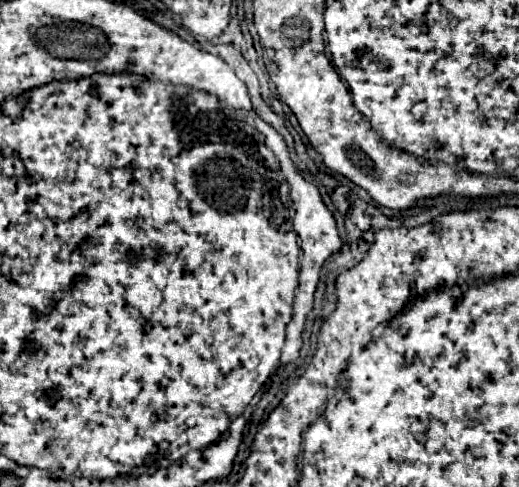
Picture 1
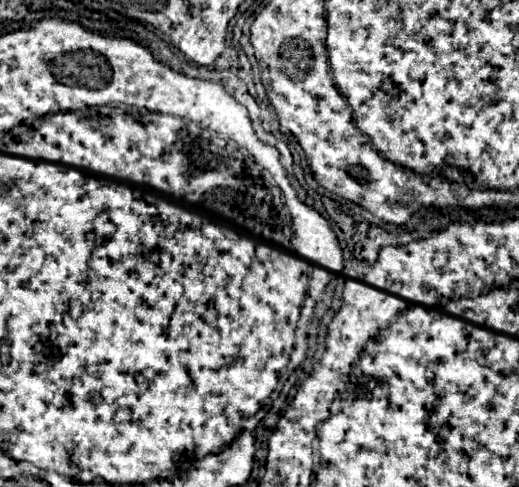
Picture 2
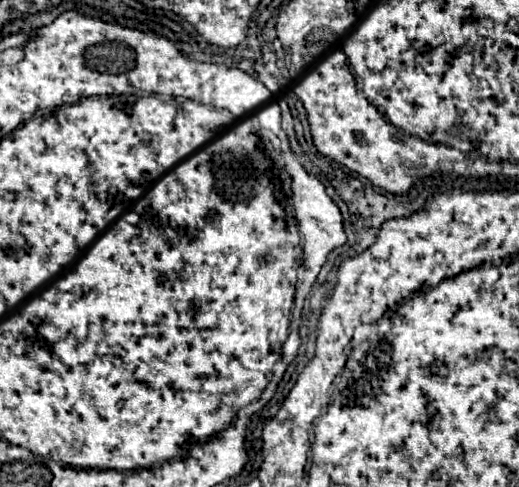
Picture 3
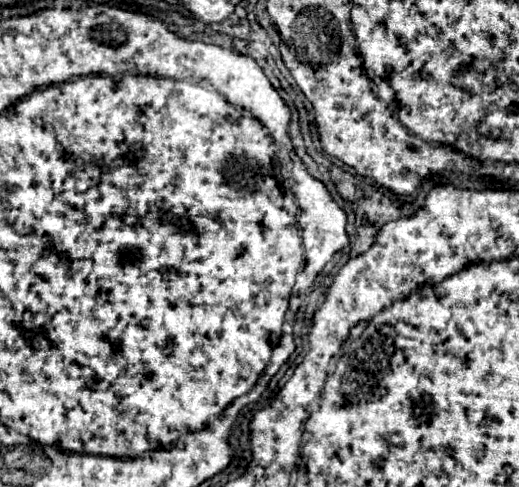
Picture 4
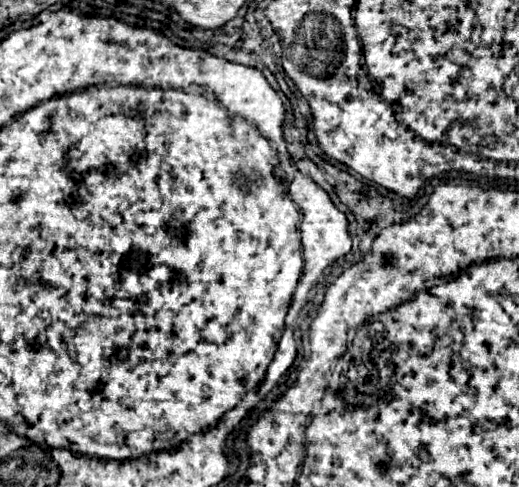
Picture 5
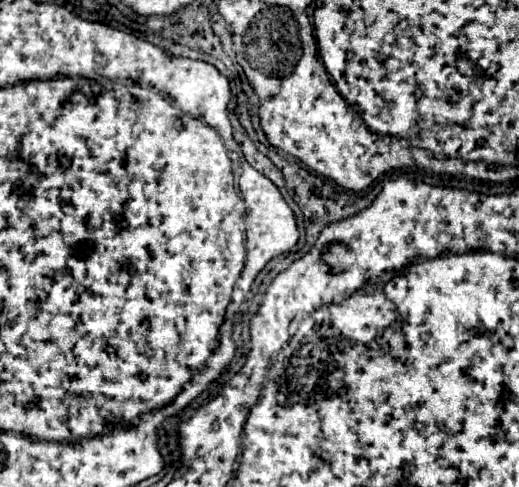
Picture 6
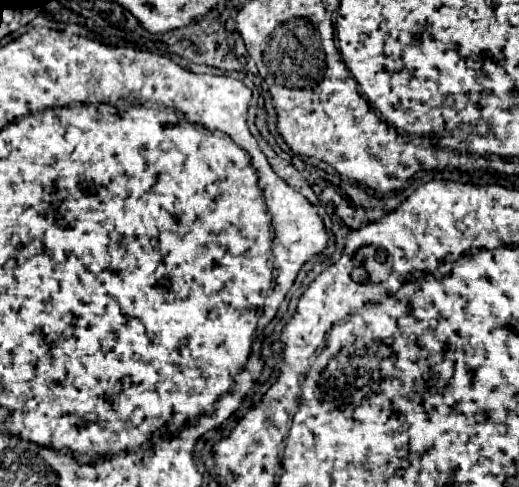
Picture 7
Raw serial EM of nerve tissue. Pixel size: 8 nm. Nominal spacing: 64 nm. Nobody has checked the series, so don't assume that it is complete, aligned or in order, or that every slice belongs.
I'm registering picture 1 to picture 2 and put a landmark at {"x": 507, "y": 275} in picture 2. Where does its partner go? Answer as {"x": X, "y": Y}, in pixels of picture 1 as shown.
{"x": 500, "y": 259}

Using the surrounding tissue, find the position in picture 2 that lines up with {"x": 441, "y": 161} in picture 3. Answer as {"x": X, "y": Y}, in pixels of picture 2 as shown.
{"x": 434, "y": 188}

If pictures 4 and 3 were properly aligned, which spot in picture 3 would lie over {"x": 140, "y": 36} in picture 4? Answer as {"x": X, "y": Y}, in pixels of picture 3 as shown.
{"x": 145, "y": 61}

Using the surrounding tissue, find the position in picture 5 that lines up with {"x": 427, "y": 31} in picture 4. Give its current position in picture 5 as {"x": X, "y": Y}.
{"x": 429, "y": 35}

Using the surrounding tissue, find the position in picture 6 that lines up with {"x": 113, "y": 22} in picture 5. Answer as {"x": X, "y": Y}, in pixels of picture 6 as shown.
{"x": 69, "y": 9}

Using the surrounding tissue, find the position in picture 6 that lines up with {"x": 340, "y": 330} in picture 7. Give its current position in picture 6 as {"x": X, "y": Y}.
{"x": 303, "y": 322}

